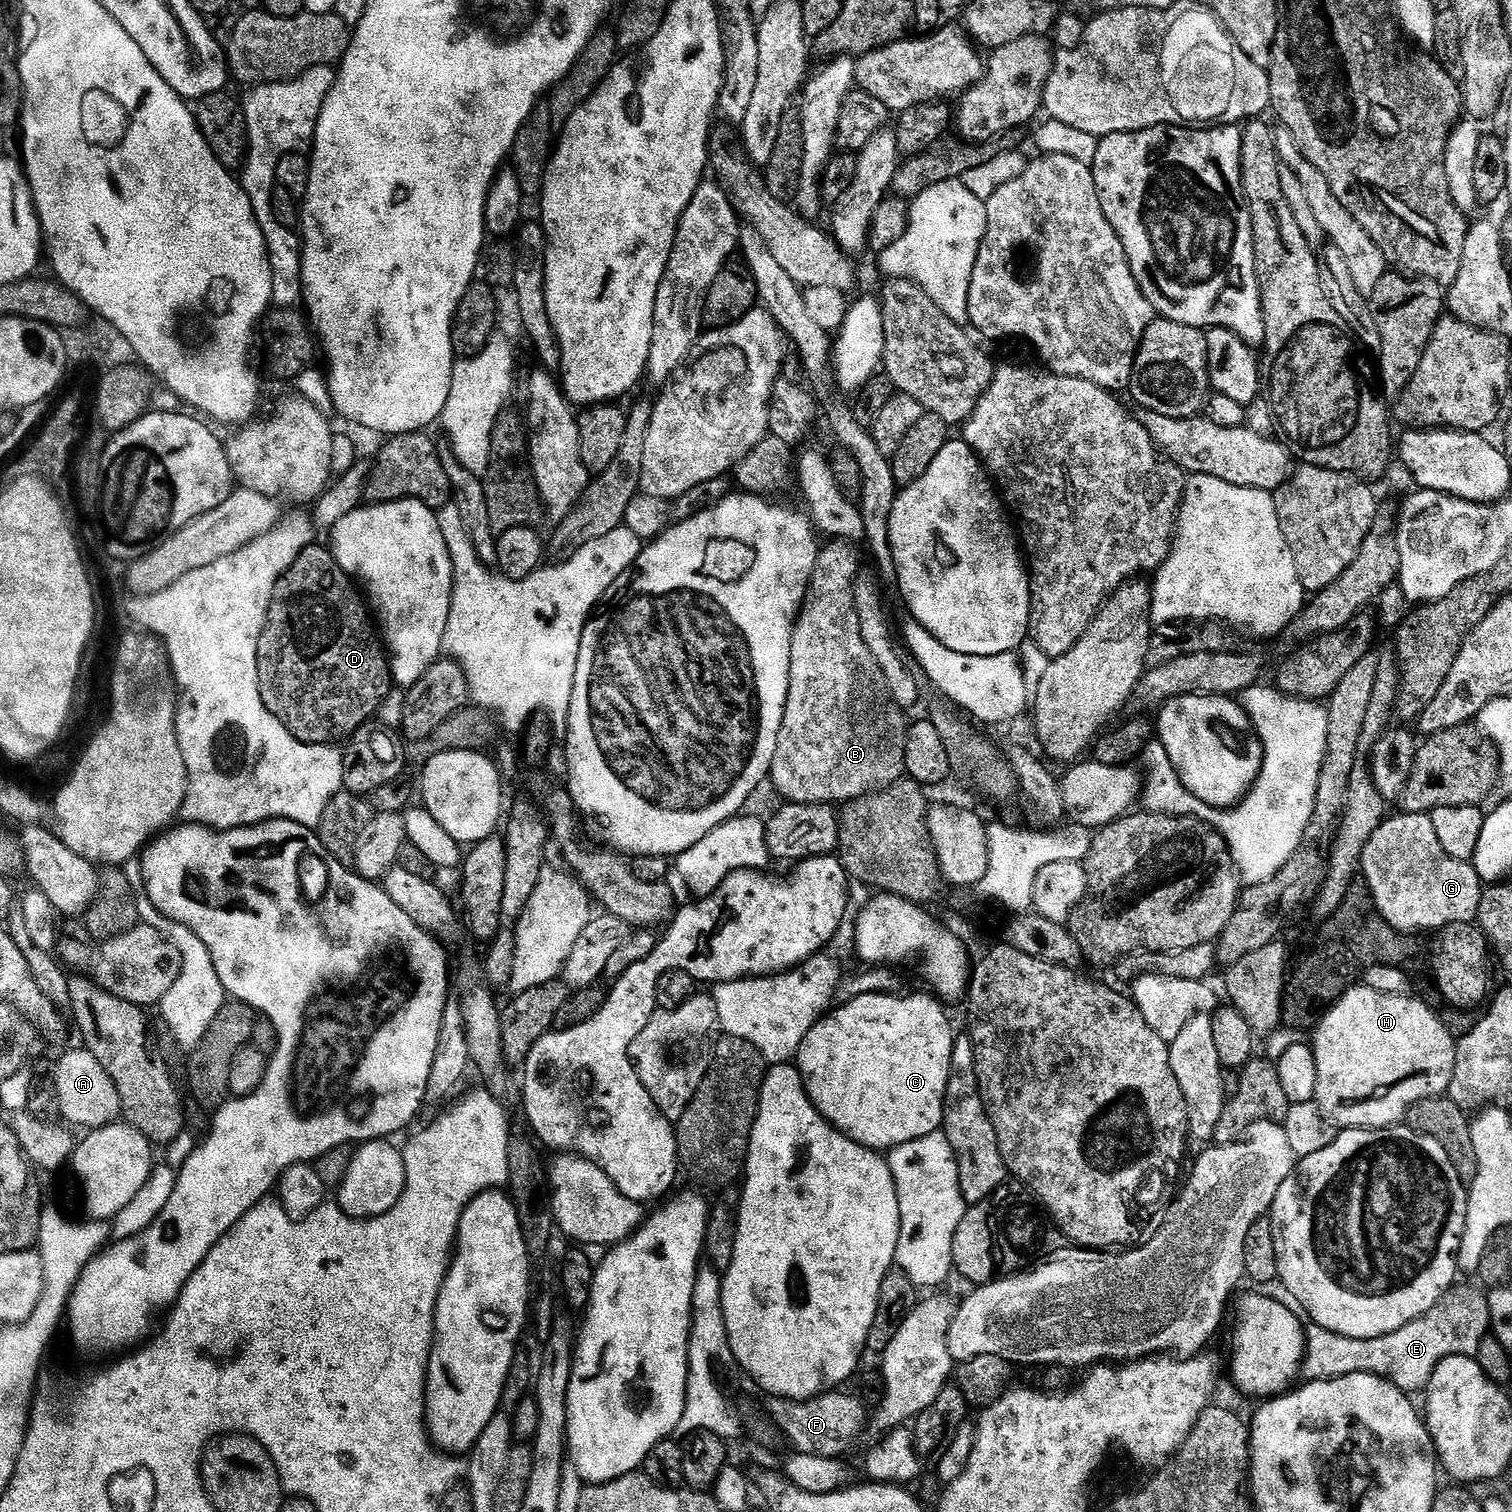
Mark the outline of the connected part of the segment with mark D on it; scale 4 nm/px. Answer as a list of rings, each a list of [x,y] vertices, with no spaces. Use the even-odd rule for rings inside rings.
[[[313,546],[302,550],[302,554],[298,554],[298,558],[294,558],[292,565],[281,571],[278,582],[272,591],[272,597],[268,600],[268,612],[264,616],[260,637],[256,639],[256,661],[258,662],[258,690],[262,694],[262,702],[266,706],[266,710],[270,710],[270,714],[278,717],[286,726],[286,730],[290,730],[290,734],[294,734],[294,738],[298,738],[303,744],[336,746],[347,741],[348,737],[354,735],[359,728],[365,727],[371,721],[368,719],[383,706],[384,699],[391,694],[392,688],[394,689],[392,665],[386,655],[385,645],[374,627],[374,620],[370,615],[365,597],[354,587],[352,577],[341,570],[336,557],[327,547]]]

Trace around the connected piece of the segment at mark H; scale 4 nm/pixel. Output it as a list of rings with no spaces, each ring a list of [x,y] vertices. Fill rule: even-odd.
[[[1353,986],[1335,1001],[1325,1011],[1324,1015],[1319,1017],[1318,1023],[1314,1029],[1316,1037],[1310,1040],[1314,1050],[1314,1058],[1318,1062],[1318,1090],[1314,1103],[1325,1116],[1336,1125],[1337,1129],[1345,1128],[1390,1128],[1399,1125],[1407,1117],[1410,1109],[1418,1102],[1429,1100],[1435,1096],[1443,1096],[1448,1091],[1450,1082],[1454,1078],[1454,1062],[1456,1061],[1457,1037],[1452,1037],[1452,1032],[1436,1017],[1436,1012],[1428,1004],[1423,1004],[1420,1000],[1415,1000],[1409,994],[1379,993],[1378,990],[1372,990],[1363,986]]]

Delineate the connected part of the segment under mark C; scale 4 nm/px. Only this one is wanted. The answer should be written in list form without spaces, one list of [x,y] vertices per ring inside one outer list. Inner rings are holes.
[[[875,990],[862,996],[848,998],[841,1008],[836,1008],[824,1014],[816,1025],[806,1034],[802,1046],[796,1052],[795,1065],[800,1072],[806,1094],[810,1102],[820,1111],[820,1117],[827,1120],[832,1127],[837,1128],[846,1138],[858,1142],[863,1148],[871,1148],[881,1154],[902,1146],[906,1142],[914,1142],[914,1138],[926,1138],[926,1134],[941,1131],[944,1123],[944,1099],[946,1098],[946,1082],[950,1078],[952,1051],[956,1036],[952,1032],[952,1024],[944,1013],[945,1005],[935,995],[904,996],[905,994],[881,994]]]

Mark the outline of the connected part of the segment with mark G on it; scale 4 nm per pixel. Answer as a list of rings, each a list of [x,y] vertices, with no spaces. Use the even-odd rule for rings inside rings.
[[[1401,811],[1399,815],[1389,815],[1384,823],[1378,826],[1378,830],[1374,830],[1360,859],[1362,878],[1372,891],[1380,916],[1386,918],[1386,922],[1390,922],[1390,926],[1394,926],[1399,932],[1413,934],[1423,933],[1423,928],[1439,930],[1451,924],[1473,923],[1480,914],[1482,891],[1482,881],[1476,873],[1476,867],[1467,860],[1450,858],[1450,854],[1442,850],[1429,813]]]

